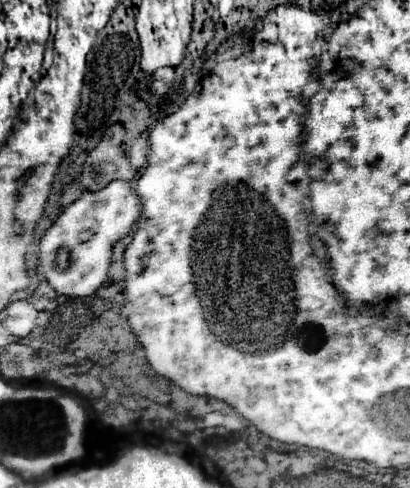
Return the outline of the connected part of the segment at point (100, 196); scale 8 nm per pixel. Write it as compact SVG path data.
M114 180L100 192L84 192L48 228L38 244L38 268L46 282L62 296L94 294L108 276L112 244L126 236L138 222L142 202L130 182Z

